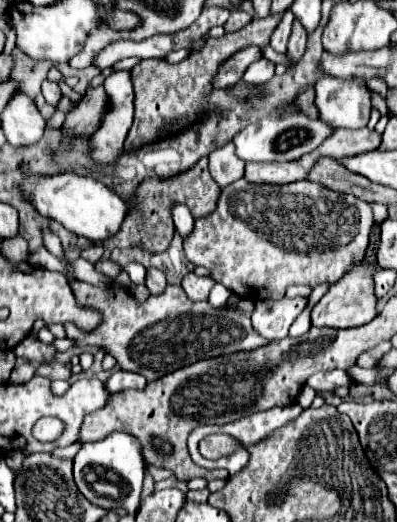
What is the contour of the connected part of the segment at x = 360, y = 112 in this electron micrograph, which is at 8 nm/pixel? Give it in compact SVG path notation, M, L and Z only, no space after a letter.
M321 77L315 83L315 91L315 103L321 111L321 119L327 119L331 127L367 127L371 113L371 91L361 77Z

